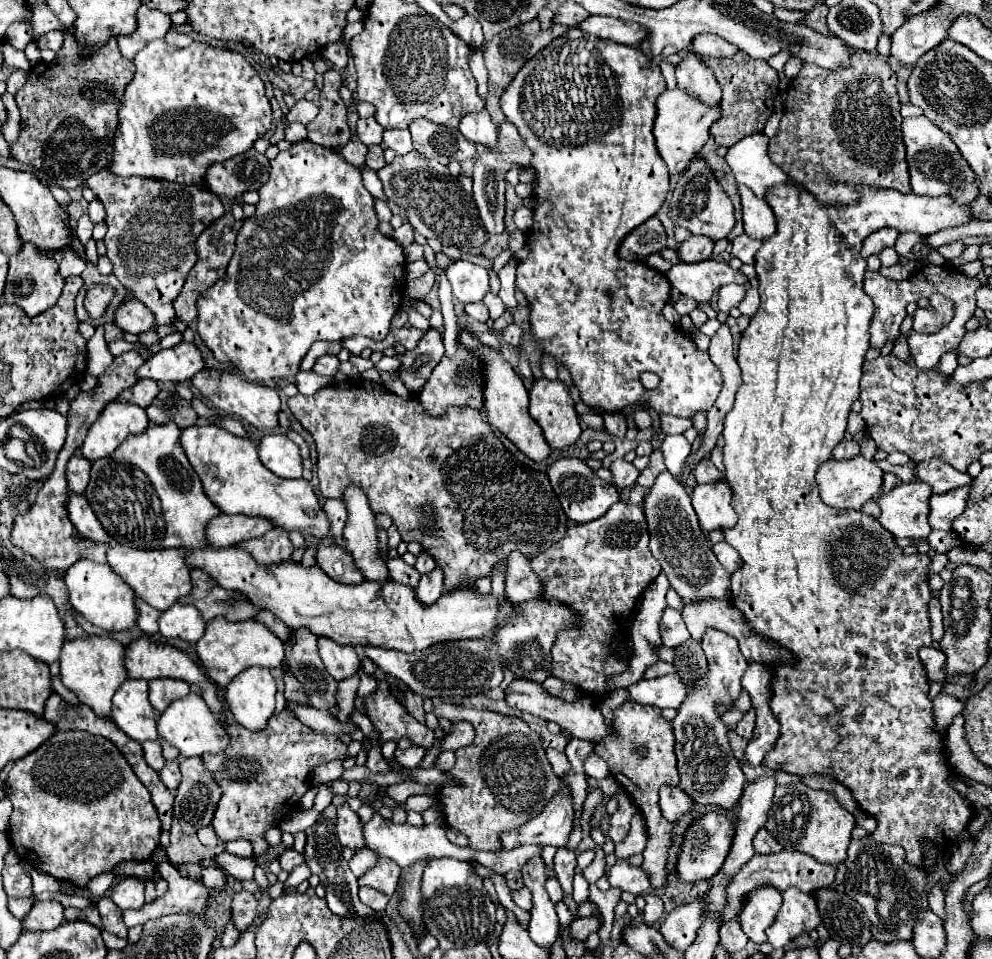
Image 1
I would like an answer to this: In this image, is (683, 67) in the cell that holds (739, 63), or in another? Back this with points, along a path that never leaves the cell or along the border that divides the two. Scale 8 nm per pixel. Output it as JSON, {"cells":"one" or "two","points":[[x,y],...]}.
{"cells":"two","points":[[700,56],[703,63],[713,70],[715,79],[719,87],[721,87],[722,97],[721,104],[719,105]]}

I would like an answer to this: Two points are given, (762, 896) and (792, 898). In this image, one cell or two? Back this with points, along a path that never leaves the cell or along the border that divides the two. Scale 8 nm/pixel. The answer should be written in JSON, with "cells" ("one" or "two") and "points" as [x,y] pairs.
{"cells":"two","points":[[769,941],[768,936],[766,936],[766,930],[775,922],[775,919],[777,918],[779,909],[782,905],[782,892]]}

